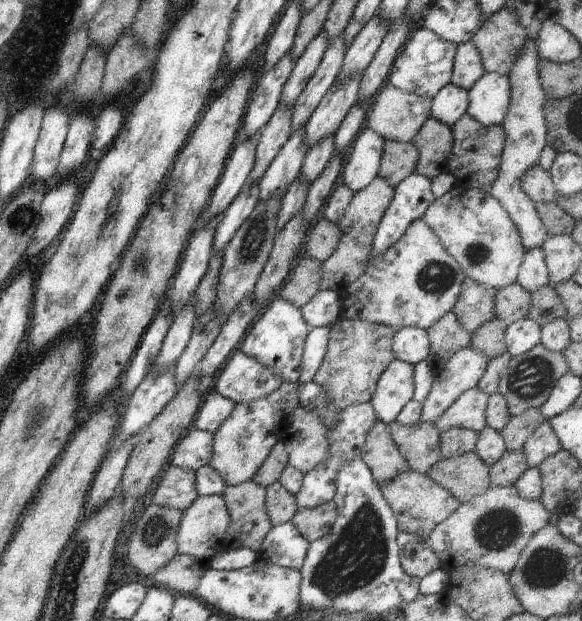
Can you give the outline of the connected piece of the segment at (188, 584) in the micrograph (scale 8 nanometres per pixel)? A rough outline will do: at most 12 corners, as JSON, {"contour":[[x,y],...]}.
{"contour":[[177,553],[153,574],[171,590],[193,594],[208,561]]}

